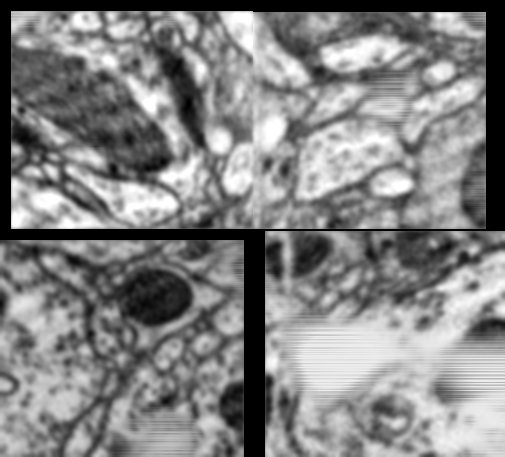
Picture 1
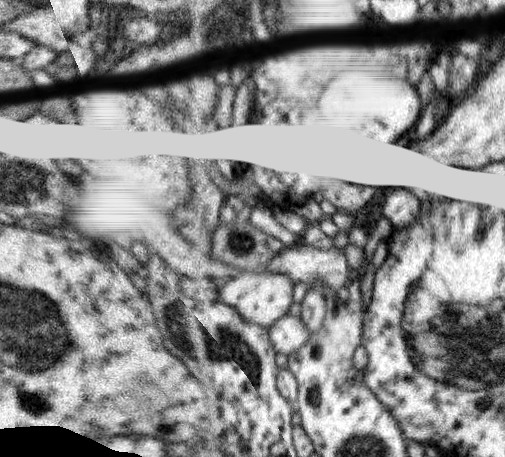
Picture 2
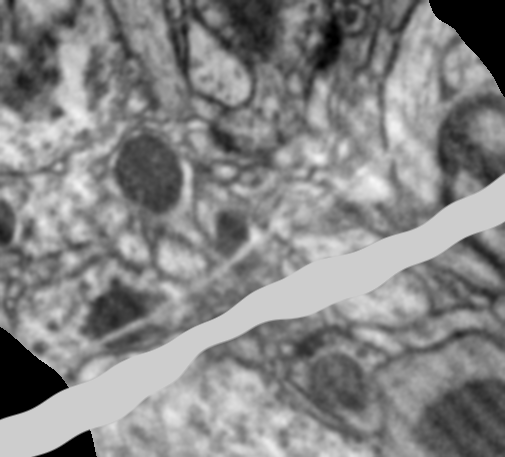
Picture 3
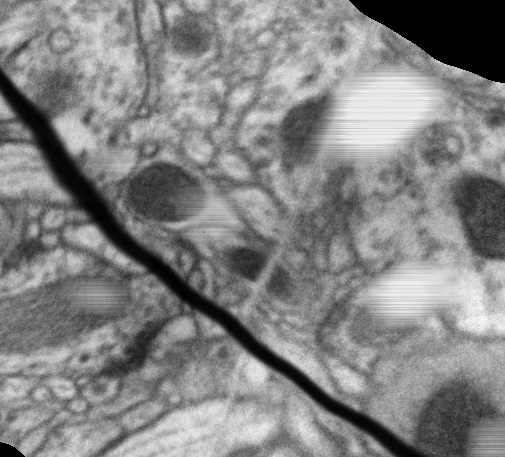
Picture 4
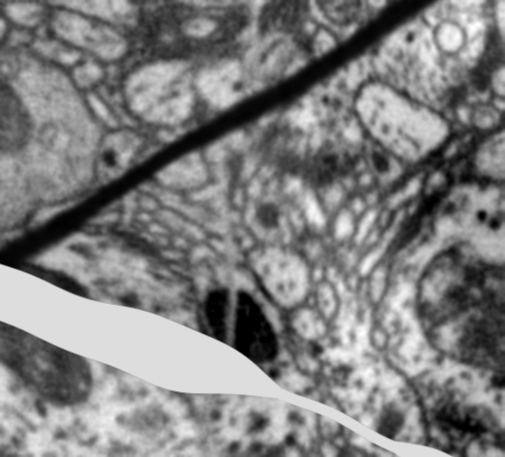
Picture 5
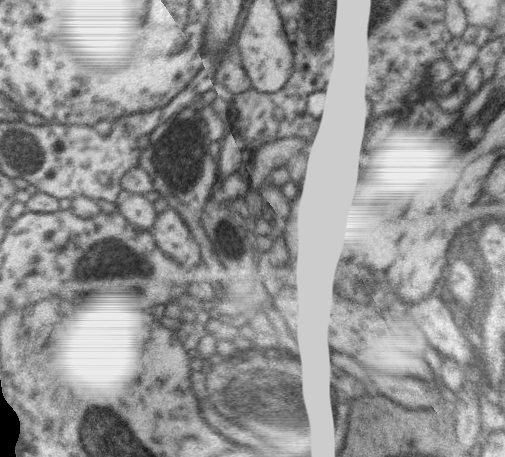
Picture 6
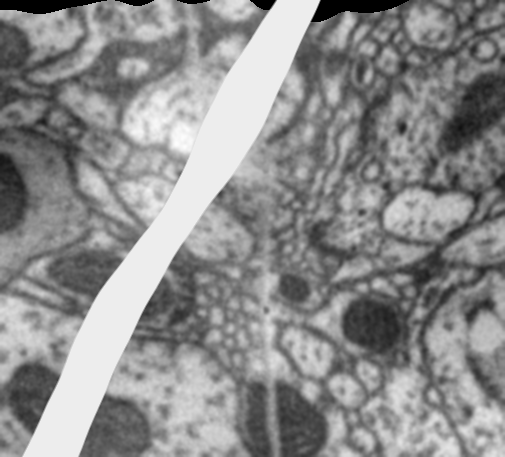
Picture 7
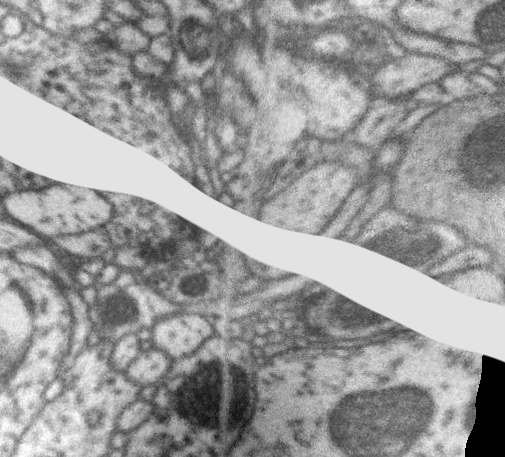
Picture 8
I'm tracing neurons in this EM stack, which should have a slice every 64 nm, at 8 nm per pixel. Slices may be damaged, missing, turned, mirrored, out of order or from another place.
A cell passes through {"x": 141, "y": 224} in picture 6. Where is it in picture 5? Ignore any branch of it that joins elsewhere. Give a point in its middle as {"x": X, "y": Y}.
{"x": 307, "y": 325}

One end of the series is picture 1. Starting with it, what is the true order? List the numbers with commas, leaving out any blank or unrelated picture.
1, 4, 3, 6, 7, 8, 2, 5

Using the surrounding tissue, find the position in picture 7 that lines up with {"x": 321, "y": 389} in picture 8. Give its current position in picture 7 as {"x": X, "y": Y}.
{"x": 162, "y": 392}

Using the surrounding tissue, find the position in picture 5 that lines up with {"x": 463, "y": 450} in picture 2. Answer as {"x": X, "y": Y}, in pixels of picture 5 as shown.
{"x": 473, "y": 423}

